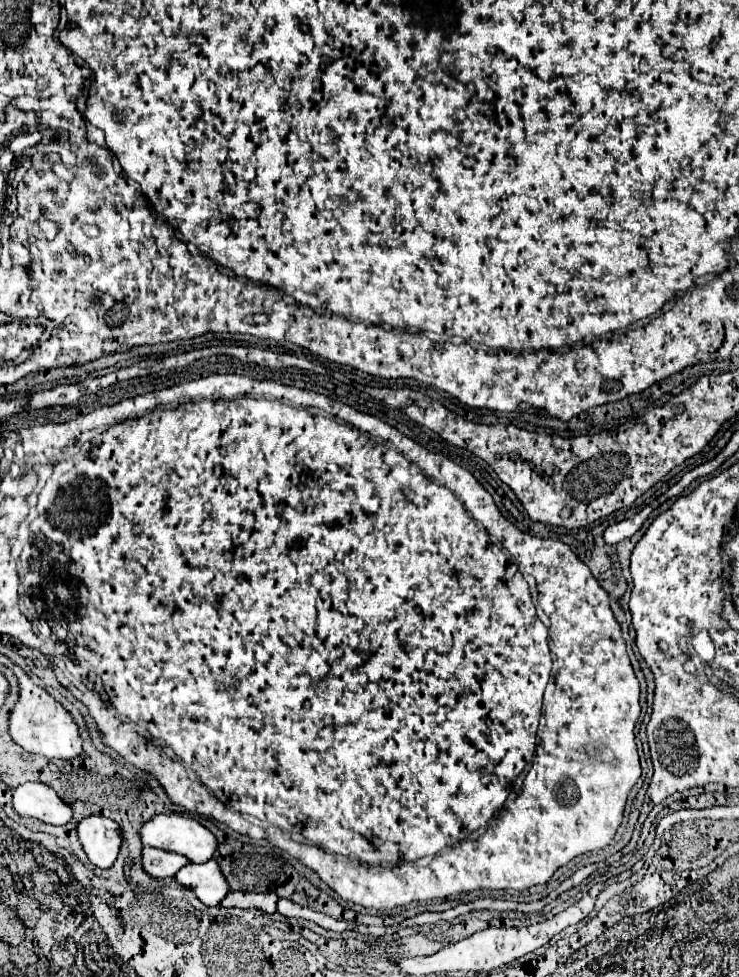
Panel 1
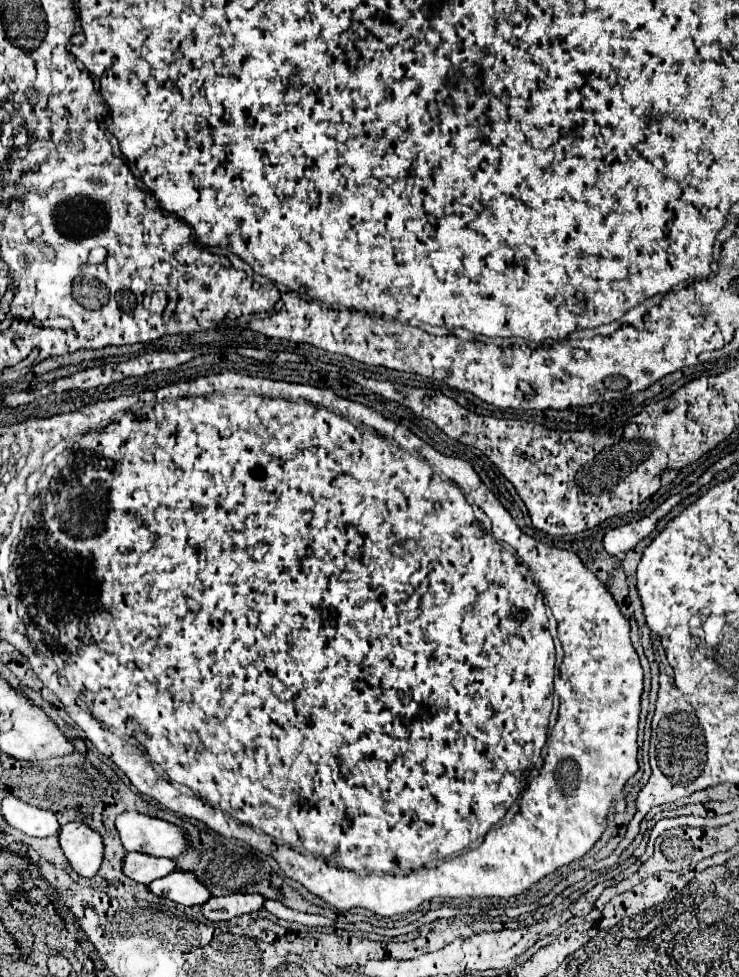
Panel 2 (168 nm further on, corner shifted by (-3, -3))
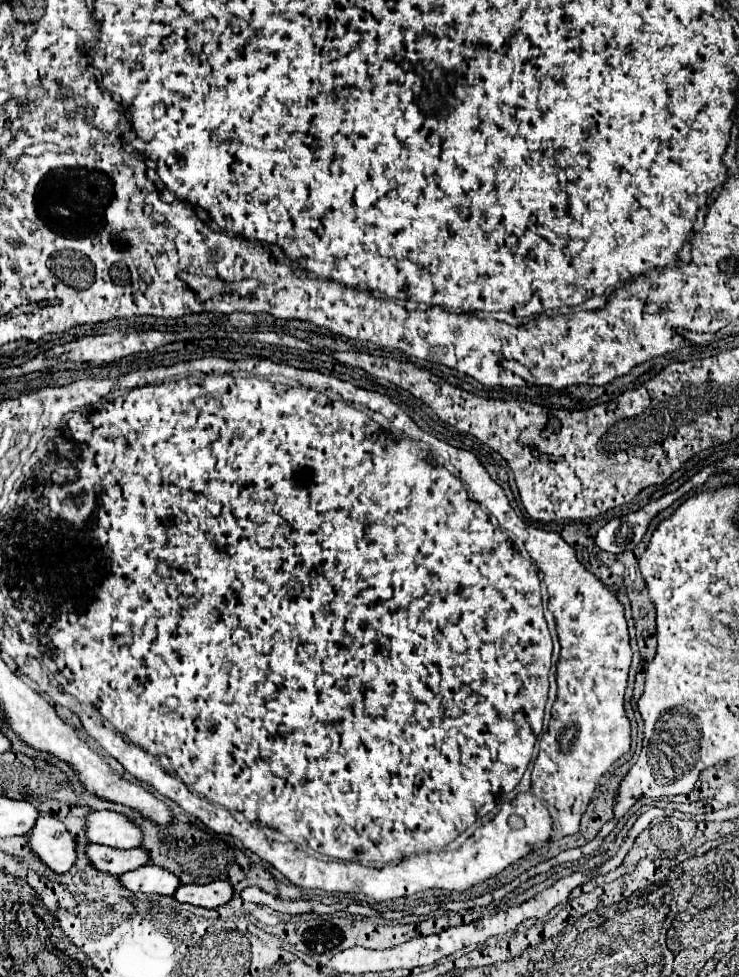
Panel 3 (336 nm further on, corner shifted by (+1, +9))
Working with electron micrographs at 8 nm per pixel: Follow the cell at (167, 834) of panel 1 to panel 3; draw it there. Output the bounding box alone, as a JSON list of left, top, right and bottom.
[85,812,141,848]

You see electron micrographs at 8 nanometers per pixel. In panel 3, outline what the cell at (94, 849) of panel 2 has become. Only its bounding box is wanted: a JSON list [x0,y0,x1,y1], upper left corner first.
[27,814,73,874]

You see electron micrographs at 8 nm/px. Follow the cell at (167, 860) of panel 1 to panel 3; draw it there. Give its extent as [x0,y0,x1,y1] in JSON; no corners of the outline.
[85,844,149,876]

